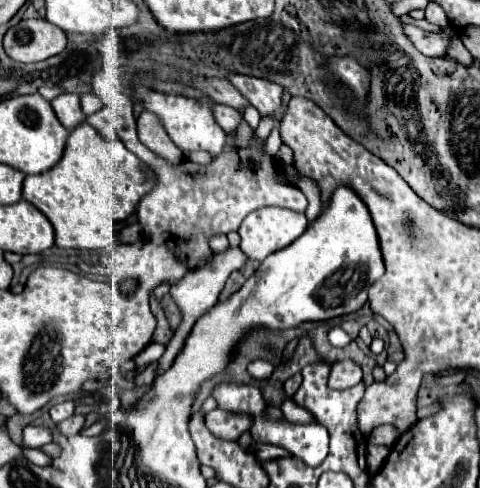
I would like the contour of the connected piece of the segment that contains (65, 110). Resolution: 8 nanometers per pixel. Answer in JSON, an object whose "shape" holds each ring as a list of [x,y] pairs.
{"shape":[[[62,94],[52,100],[52,108],[60,124],[68,130],[76,128],[86,120],[82,108],[80,108],[80,96],[78,94]]]}

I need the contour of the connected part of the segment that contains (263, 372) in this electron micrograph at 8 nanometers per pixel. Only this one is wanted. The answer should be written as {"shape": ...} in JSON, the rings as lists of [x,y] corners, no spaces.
{"shape":[[[258,359],[248,364],[247,370],[250,372],[250,376],[254,376],[254,378],[258,378],[258,380],[264,380],[264,378],[270,378],[274,366],[272,366],[268,360]]]}

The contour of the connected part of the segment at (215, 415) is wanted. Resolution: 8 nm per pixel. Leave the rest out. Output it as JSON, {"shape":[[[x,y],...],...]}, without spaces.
{"shape":[[[219,408],[204,414],[204,420],[210,432],[224,440],[237,440],[241,434],[249,431],[252,417],[244,414],[232,414]]]}

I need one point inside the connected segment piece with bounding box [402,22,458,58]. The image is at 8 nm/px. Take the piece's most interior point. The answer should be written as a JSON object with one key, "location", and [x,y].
{"location":[430,44]}

